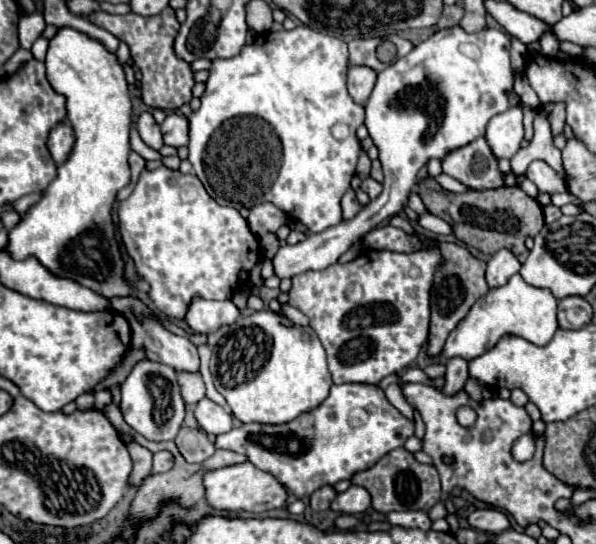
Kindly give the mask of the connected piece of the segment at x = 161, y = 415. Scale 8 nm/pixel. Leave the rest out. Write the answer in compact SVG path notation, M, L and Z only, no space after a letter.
M140 361L128 379L120 387L122 403L120 411L124 421L150 441L174 441L182 421L184 421L184 401L178 389L178 379L174 369L168 365L158 365L156 361Z

